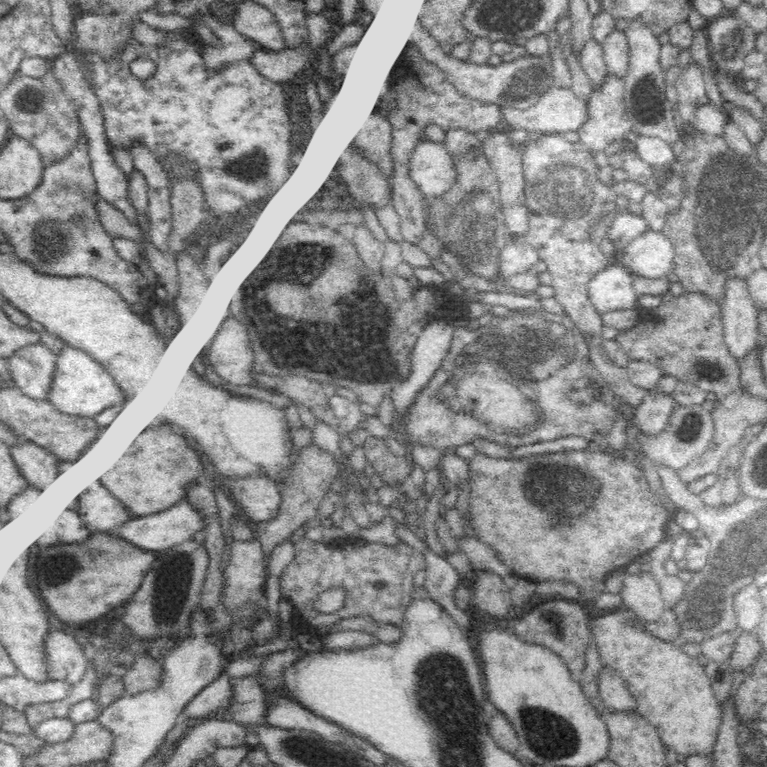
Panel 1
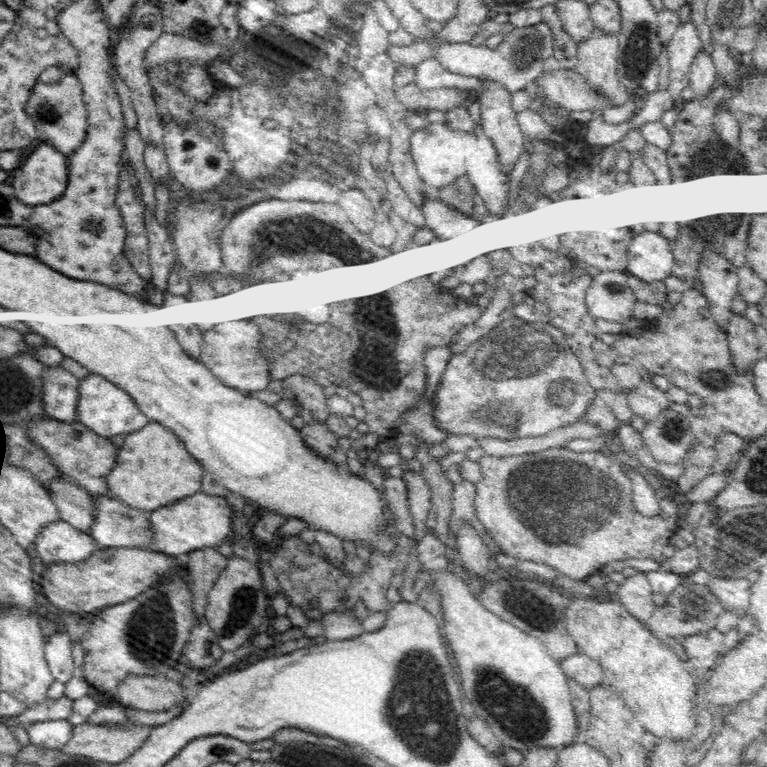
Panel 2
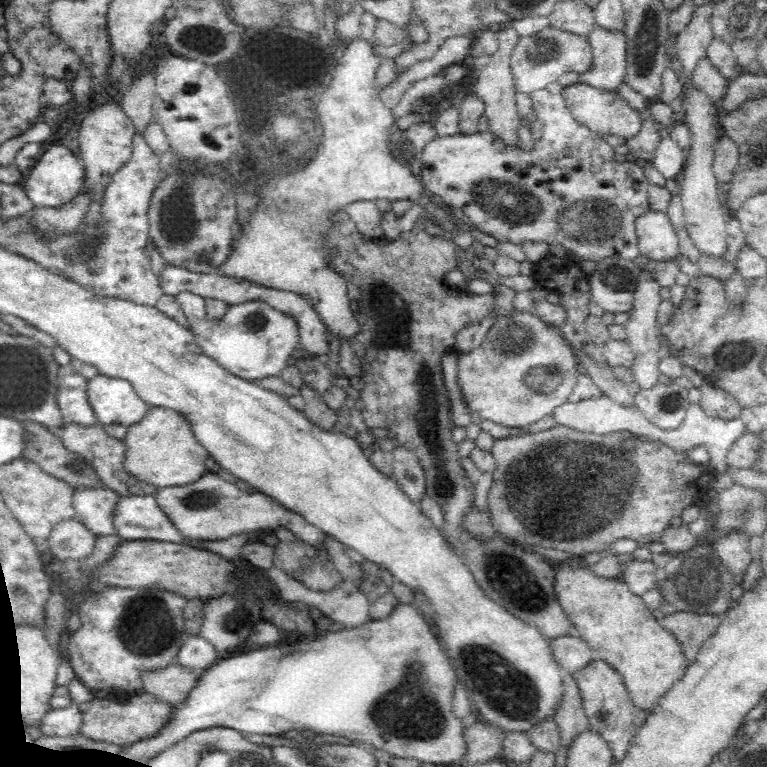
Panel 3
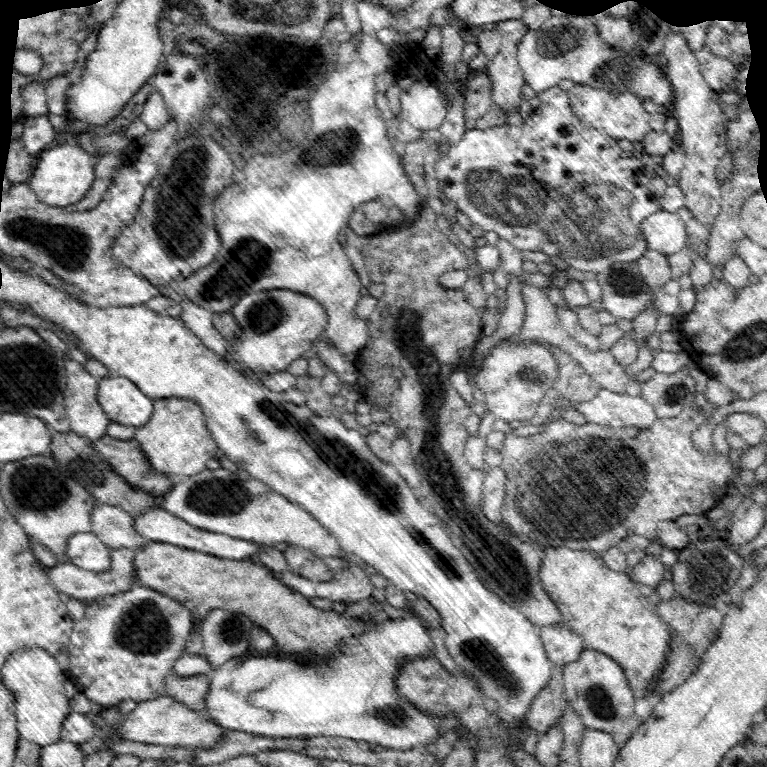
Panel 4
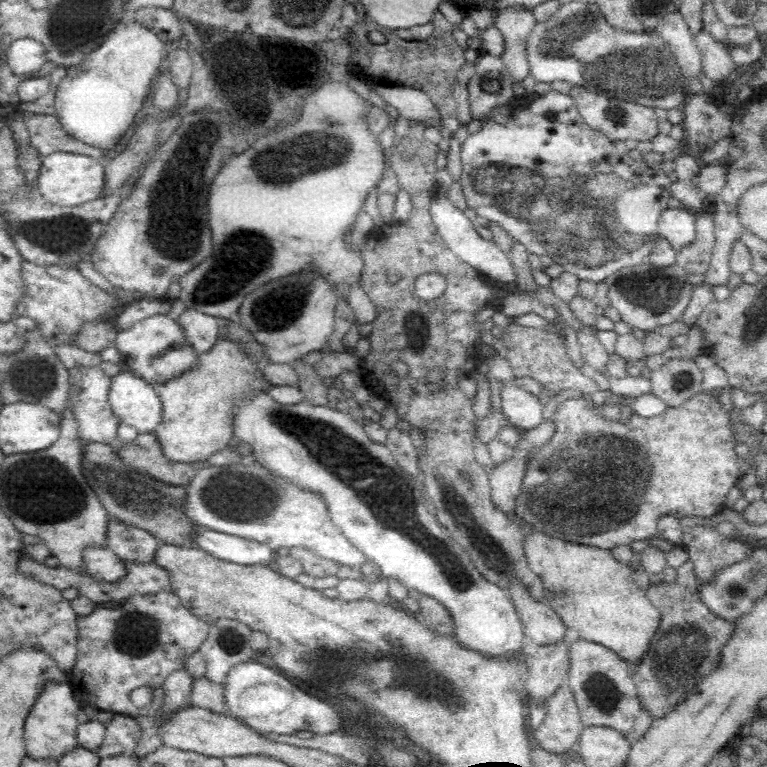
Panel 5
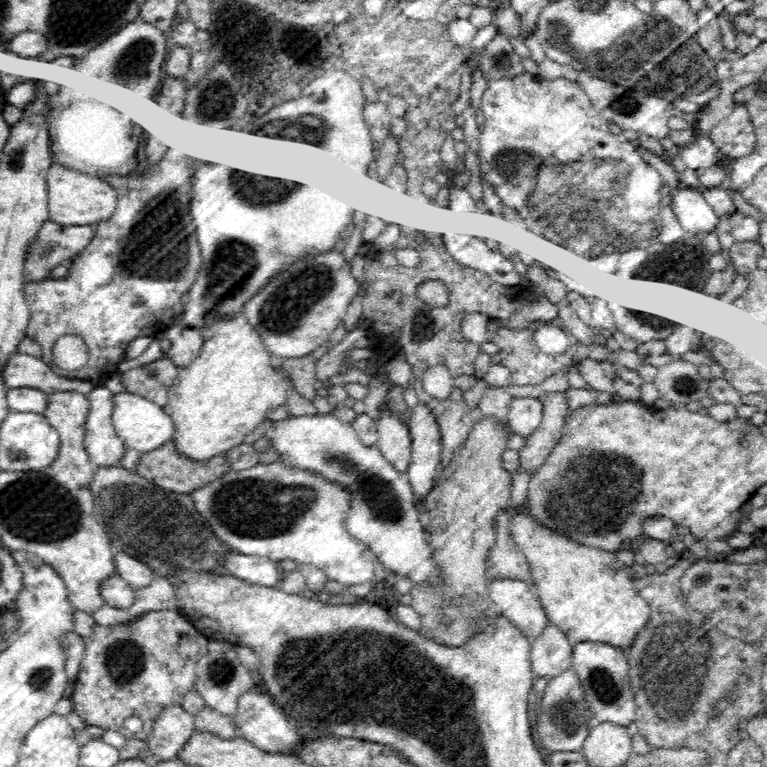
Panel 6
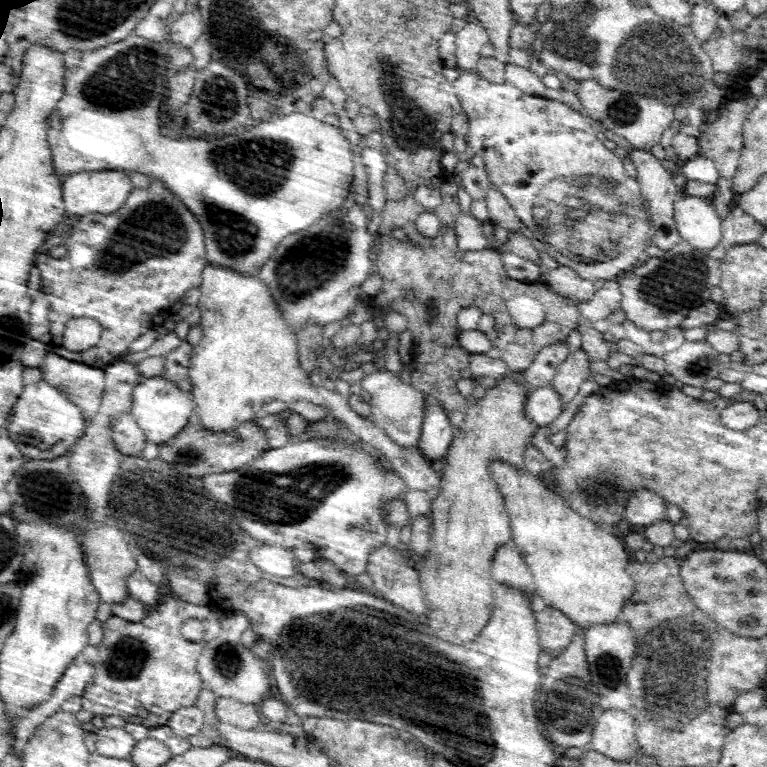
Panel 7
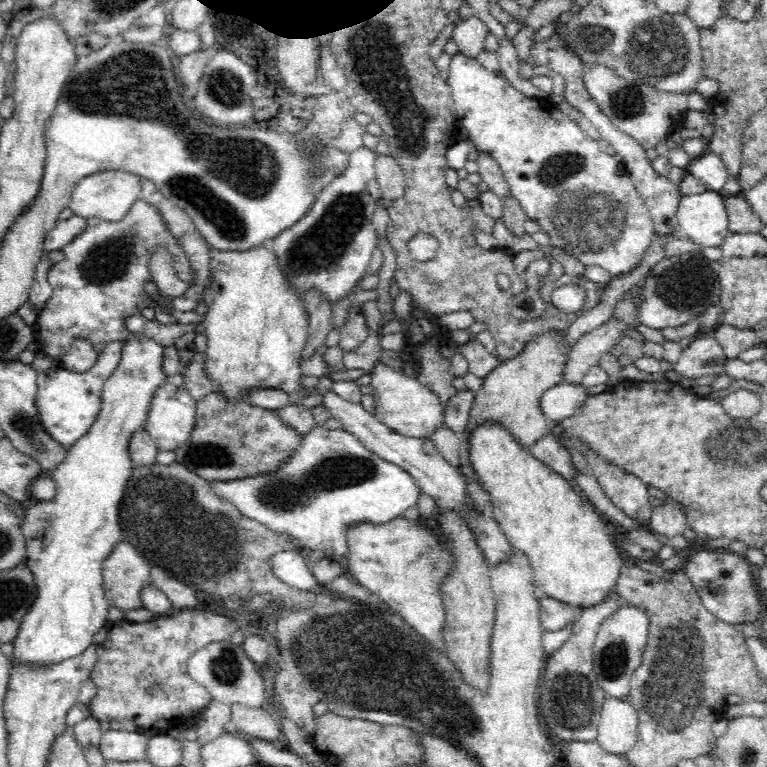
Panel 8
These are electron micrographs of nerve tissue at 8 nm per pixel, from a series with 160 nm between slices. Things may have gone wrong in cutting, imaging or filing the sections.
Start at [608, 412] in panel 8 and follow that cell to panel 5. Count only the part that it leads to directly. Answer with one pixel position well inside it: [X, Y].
[601, 484]

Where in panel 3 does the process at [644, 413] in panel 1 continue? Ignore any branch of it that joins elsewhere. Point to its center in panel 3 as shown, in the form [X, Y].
[643, 329]

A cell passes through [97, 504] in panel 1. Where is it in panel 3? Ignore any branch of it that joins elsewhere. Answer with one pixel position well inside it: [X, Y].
[134, 518]

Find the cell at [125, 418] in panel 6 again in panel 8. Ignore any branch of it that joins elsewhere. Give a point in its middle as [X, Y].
[172, 413]

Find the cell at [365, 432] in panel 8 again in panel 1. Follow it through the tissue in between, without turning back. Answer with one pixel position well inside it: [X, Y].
[148, 475]

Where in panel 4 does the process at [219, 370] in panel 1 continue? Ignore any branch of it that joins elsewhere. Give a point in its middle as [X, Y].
[275, 328]

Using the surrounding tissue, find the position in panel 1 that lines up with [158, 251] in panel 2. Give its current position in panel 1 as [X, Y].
[145, 247]

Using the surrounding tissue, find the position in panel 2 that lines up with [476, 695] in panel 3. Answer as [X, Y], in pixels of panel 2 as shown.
[477, 701]

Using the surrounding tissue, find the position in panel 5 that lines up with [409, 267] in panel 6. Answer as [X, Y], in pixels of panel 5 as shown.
[412, 259]

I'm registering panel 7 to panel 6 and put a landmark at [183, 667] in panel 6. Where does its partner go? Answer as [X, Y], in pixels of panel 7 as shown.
[190, 650]

